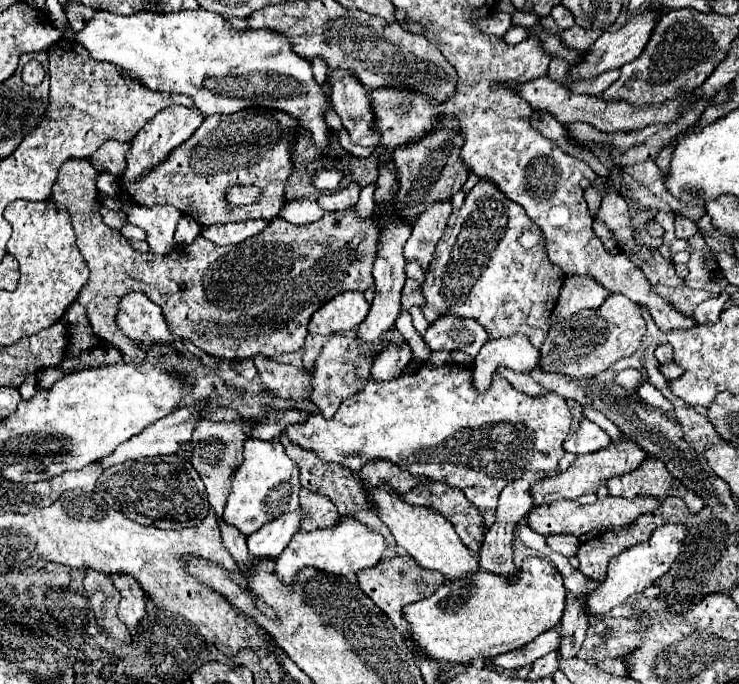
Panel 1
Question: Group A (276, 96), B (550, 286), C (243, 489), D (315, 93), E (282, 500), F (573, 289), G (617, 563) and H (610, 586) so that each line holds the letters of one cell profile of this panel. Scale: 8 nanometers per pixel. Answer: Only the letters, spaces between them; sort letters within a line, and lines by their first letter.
A D
B
C E
F
G H

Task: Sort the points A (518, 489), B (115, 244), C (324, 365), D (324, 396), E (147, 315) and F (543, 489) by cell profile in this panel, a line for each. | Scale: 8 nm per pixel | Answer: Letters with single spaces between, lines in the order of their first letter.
A
B
C D
E
F

